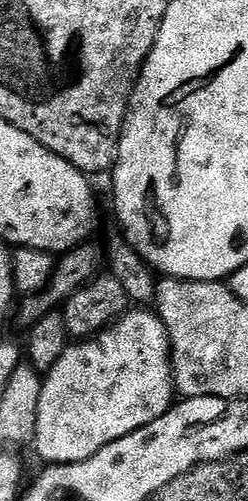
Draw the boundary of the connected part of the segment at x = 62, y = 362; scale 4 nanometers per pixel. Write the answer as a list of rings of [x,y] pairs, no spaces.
[[[130,308],[118,321],[113,322],[111,326],[95,334],[93,338],[78,340],[68,345],[66,351],[56,361],[55,366],[44,374],[42,391],[40,392],[40,416],[36,416],[36,432],[34,433],[32,446],[33,449],[38,449],[39,456],[43,458],[43,463],[46,464],[63,466],[69,462],[83,462],[92,456],[96,456],[96,452],[100,452],[100,448],[104,448],[108,444],[112,444],[140,428],[152,424],[152,420],[160,420],[160,416],[168,413],[170,407],[175,405],[175,402],[174,365],[170,362],[170,337],[166,331],[166,325],[162,323],[162,319],[158,317],[153,309]]]

